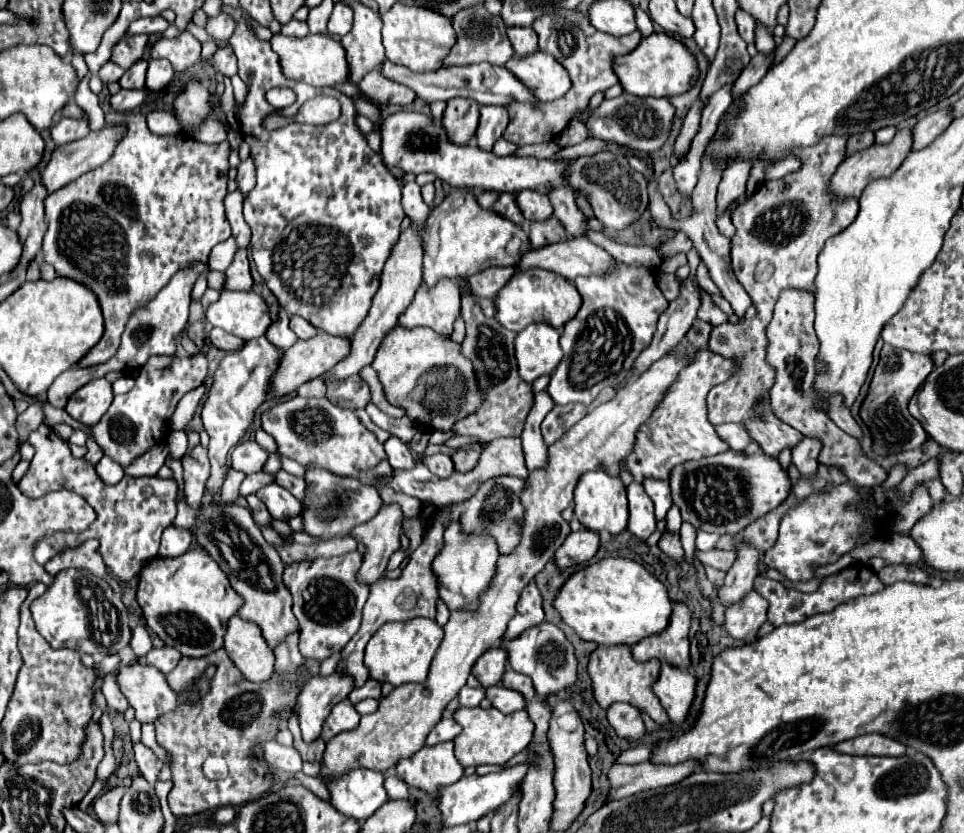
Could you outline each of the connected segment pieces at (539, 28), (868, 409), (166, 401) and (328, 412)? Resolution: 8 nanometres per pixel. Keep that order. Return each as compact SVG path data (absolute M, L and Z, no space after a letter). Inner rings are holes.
M558 10L556 14L546 14L544 18L538 18L532 28L536 30L536 34L540 38L538 48L542 52L552 54L568 70L572 88L562 98L558 98L554 102L546 102L546 104L544 102L538 102L538 104L510 102L510 104L506 104L510 122L504 132L504 138L518 146L552 142L554 138L558 138L558 134L570 124L574 114L584 110L588 106L588 100L596 92L604 92L618 82L616 74L612 72L614 56L634 50L638 46L638 42L642 40L640 30L634 30L632 34L620 36L620 38L616 38L612 34L604 34L588 22L588 16L584 16L576 10Z
M888 344L882 346L880 362L876 366L876 374L872 376L868 396L860 408L860 416L864 424L872 430L874 436L874 452L892 456L904 450L918 448L928 436L920 422L908 412L908 402L924 382L924 378L934 370L934 362L930 354L918 354L910 350L892 348Z
M156 356L150 358L136 376L136 386L122 396L114 396L114 402L110 404L108 412L100 418L96 426L92 426L92 438L98 442L98 446L108 454L112 460L116 460L120 466L130 464L136 456L144 454L150 446L162 444L166 440L166 430L170 416L174 414L174 408L178 400L198 388L206 376L206 358L204 356Z
M292 398L288 402L280 402L268 412L262 414L262 430L276 440L278 454L296 460L304 468L324 468L336 476L356 478L366 486L374 486L382 498L382 504L398 504L402 508L404 518L416 518L420 514L422 502L408 494L392 490L384 480L394 476L392 466L388 466L388 458L384 454L382 444L376 440L372 432L368 432L352 410L338 408L330 404L326 398Z

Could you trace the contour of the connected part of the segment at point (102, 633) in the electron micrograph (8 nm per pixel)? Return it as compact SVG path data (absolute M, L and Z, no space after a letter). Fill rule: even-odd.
M68 568L54 576L48 590L30 604L36 630L52 648L70 648L100 660L104 654L118 654L130 644L132 628L128 608L120 596L90 570Z

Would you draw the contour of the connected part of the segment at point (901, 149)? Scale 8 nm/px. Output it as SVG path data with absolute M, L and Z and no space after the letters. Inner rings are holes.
M904 128L904 130L898 130L896 136L892 138L892 142L888 144L872 144L868 150L860 150L852 156L848 156L836 170L836 174L832 176L832 182L830 182L830 190L836 192L838 196L854 196L854 198L860 198L860 194L864 192L864 188L880 178L880 176L888 176L892 174L892 170L896 170L896 166L900 166L900 162L904 162L904 158L910 154L912 150L912 144L914 144L914 134L912 134L912 128Z

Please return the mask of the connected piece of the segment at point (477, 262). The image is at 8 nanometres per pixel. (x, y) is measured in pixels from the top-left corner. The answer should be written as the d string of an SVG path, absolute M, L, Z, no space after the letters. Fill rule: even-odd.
M454 190L440 206L436 206L424 228L424 282L432 286L440 278L468 278L488 266L518 266L520 258L530 248L530 238L524 228L494 210L486 210L468 190ZM518 236L520 250L508 254L508 242Z

